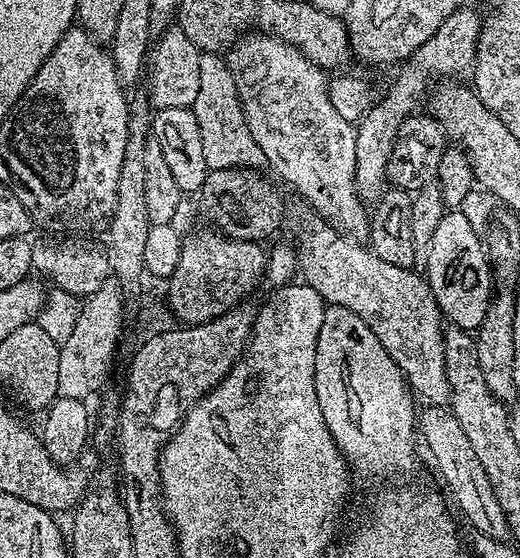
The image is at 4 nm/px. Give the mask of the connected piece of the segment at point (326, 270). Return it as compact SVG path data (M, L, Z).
M304 208L304 211L298 211L292 220L297 224L296 255L298 272L303 283L312 286L327 305L344 306L345 309L352 310L369 326L369 329L376 334L376 338L379 338L384 350L388 351L389 357L396 362L397 368L405 376L407 385L413 393L420 398L422 396L433 407L447 407L450 402L451 387L448 385L447 370L444 366L442 340L444 324L441 310L425 277L415 269L395 266L376 257L369 247L360 246L352 241L355 239L346 237L337 227L323 220L313 209Z

